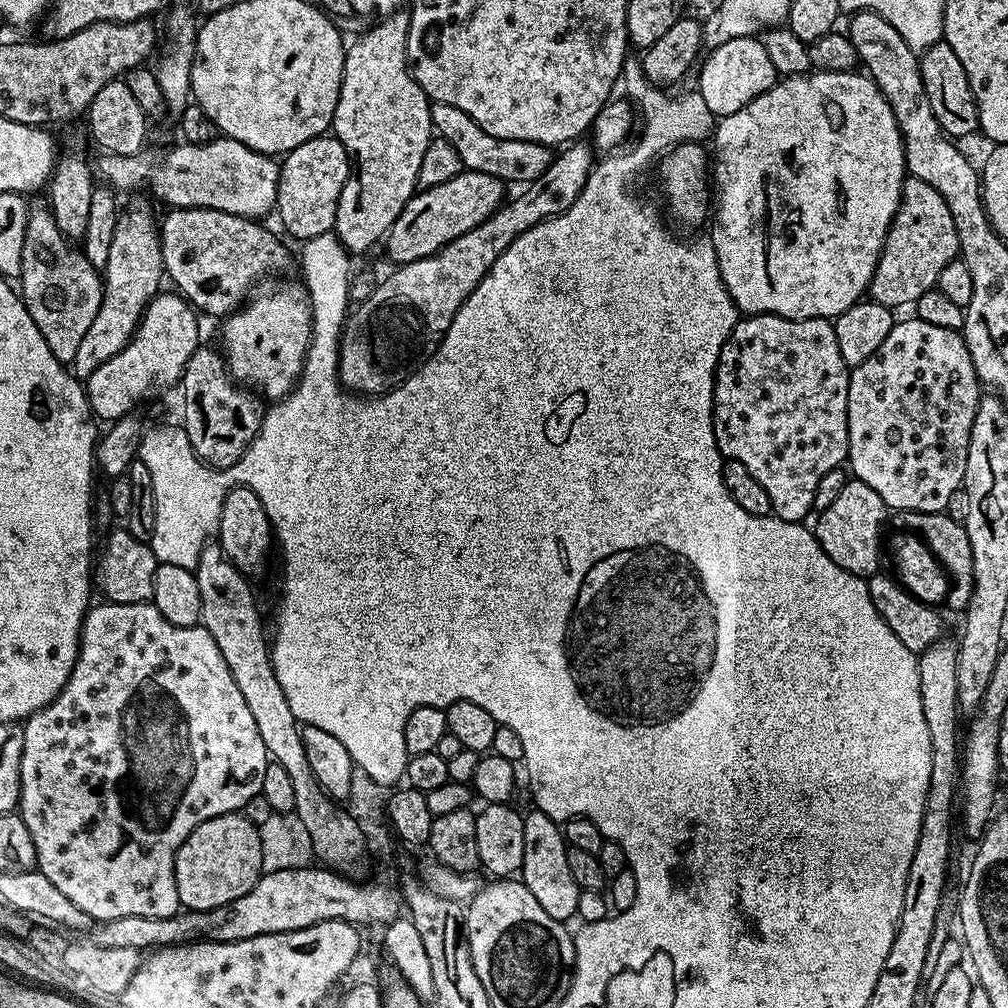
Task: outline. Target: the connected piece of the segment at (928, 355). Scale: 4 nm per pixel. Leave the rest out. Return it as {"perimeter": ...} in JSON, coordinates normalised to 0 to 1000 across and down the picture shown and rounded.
{"perimeter":[[[908,315],[894,316],[879,331],[879,339],[859,355],[851,364],[844,366],[841,375],[841,455],[840,463],[844,471],[850,476],[859,478],[871,494],[882,505],[889,504],[894,508],[937,508],[939,500],[947,494],[956,483],[956,471],[958,470],[958,454],[962,442],[962,427],[966,423],[966,411],[970,407],[970,399],[974,392],[974,382],[968,368],[966,359],[962,355],[962,347],[958,343],[955,332],[946,327],[938,327],[938,323],[923,323],[923,319],[915,319]]]}

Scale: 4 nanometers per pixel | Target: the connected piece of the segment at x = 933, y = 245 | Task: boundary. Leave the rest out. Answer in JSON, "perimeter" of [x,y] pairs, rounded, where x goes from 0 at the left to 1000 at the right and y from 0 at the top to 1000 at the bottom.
{"perimeter":[[[901,175],[897,180],[897,188],[893,189],[893,203],[877,237],[871,264],[867,268],[864,280],[861,281],[860,293],[886,308],[892,308],[896,302],[908,303],[909,298],[915,296],[915,292],[926,289],[932,283],[935,267],[943,258],[949,257],[951,248],[950,228],[946,228],[946,216],[935,192],[931,192],[927,185],[915,181],[915,177]]]}

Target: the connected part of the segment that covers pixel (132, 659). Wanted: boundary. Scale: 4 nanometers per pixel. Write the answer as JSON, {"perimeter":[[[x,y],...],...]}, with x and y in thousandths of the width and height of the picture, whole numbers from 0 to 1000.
{"perimeter":[[[99,597],[99,600],[88,602],[87,608],[83,611],[83,624],[79,626],[79,648],[73,657],[73,665],[65,677],[65,681],[42,704],[38,704],[33,710],[23,715],[24,731],[22,732],[22,756],[20,757],[20,800],[19,810],[26,815],[26,823],[30,823],[30,831],[34,831],[34,843],[36,844],[36,861],[77,899],[85,907],[91,909],[92,914],[112,913],[113,911],[169,911],[175,905],[180,904],[181,898],[177,891],[177,879],[175,878],[175,868],[173,867],[173,855],[181,835],[185,835],[187,828],[200,815],[208,812],[216,812],[225,806],[238,806],[248,796],[248,792],[258,789],[260,784],[260,772],[264,769],[264,760],[268,756],[268,751],[264,740],[260,736],[260,728],[256,728],[256,719],[248,709],[248,700],[244,700],[244,692],[240,692],[240,688],[236,685],[236,680],[232,677],[232,669],[228,669],[228,661],[224,661],[224,653],[220,653],[220,645],[216,645],[216,637],[208,633],[206,626],[201,621],[173,621],[173,617],[165,617],[161,609],[155,604],[154,599],[108,599]]]}

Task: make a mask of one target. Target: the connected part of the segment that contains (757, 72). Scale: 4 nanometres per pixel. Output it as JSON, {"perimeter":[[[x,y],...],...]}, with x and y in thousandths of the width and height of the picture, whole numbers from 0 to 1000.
{"perimeter":[[[750,36],[728,38],[716,46],[705,49],[702,57],[693,64],[694,87],[692,94],[700,105],[704,105],[706,114],[717,117],[736,109],[748,97],[752,97],[760,89],[767,87],[772,81],[772,72],[768,62],[764,62],[764,54],[760,54],[757,39]]]}

